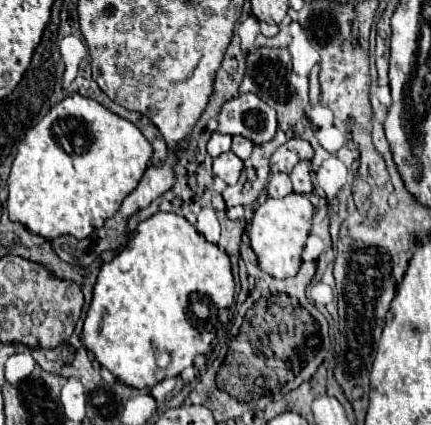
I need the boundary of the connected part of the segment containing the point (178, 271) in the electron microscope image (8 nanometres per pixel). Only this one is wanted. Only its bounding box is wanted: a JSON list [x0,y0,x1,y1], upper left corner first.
[80,213,234,389]

